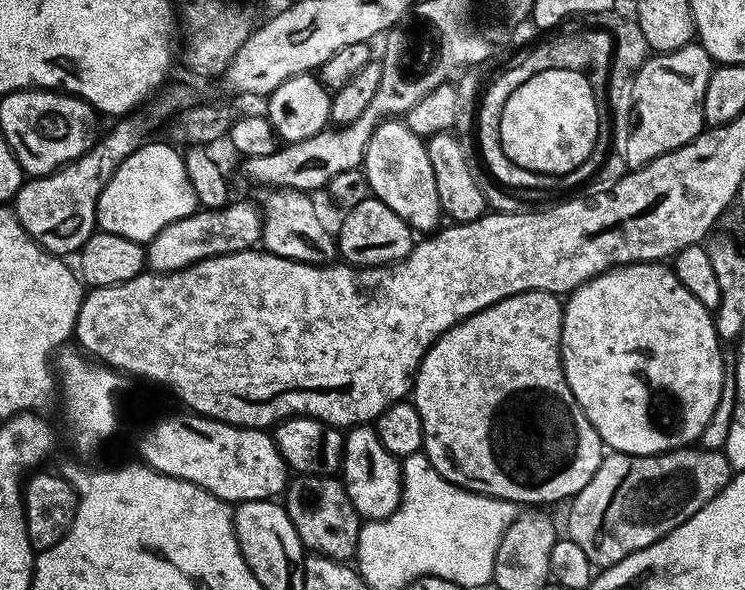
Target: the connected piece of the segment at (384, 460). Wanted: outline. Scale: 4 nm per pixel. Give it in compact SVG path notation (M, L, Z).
M358 424L347 429L344 438L342 483L354 510L365 521L381 520L400 508L404 489L401 461L378 438L375 427Z

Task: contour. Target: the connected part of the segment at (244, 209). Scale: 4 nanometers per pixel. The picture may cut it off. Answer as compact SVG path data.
M244 200L238 201L237 204L229 202L222 208L197 210L191 212L186 218L170 222L170 226L166 226L153 240L148 241L146 245L147 267L154 272L173 272L211 256L225 256L231 252L247 252L255 249L260 244L260 231L264 225L264 217L261 209L255 203L252 204L247 204Z

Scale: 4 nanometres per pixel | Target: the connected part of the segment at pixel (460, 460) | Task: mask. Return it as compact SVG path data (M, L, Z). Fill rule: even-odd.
M519 292L468 316L454 325L449 332L443 332L428 347L427 354L420 359L420 366L416 369L414 387L411 389L410 396L422 418L424 435L422 451L434 466L434 470L442 474L442 478L451 480L459 488L468 487L471 492L478 492L483 488L487 495L497 496L500 500L510 500L517 506L548 506L544 504L556 504L559 500L568 502L580 493L582 486L586 486L586 482L590 482L590 478L604 461L606 448L600 435L586 418L582 406L578 406L564 377L564 367L560 361L560 327L563 317L562 300L559 295L550 292Z

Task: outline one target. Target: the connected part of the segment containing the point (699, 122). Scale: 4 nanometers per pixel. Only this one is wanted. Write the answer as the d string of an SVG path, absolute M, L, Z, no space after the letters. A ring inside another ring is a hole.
M693 42L682 46L673 52L657 52L649 55L648 61L638 70L632 87L631 115L636 115L632 120L632 129L624 140L622 151L624 161L629 169L635 170L649 164L654 158L658 158L667 152L678 150L686 146L699 132L704 131L704 95L706 86L710 82L710 74L714 67L712 55L705 50L699 42Z

